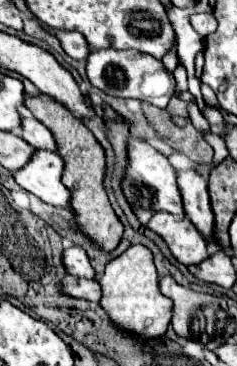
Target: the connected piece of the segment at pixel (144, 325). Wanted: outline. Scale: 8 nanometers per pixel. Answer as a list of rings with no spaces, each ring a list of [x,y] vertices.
[[[143,245],[129,247],[121,257],[113,259],[105,267],[105,273],[99,279],[99,283],[103,291],[103,297],[99,303],[105,309],[105,313],[109,313],[109,321],[113,321],[115,329],[121,329],[123,333],[143,343],[163,337],[171,319],[173,303],[167,297],[163,297],[159,291],[157,269],[153,265],[153,257],[147,247]]]

